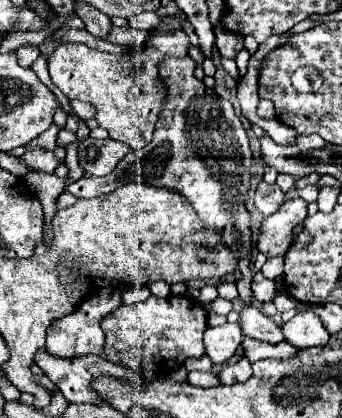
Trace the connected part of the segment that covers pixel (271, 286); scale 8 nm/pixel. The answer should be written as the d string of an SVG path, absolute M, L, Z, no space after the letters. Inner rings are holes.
M257 272L257 274L253 276L251 290L253 290L253 296L255 296L259 302L271 302L271 300L275 298L275 282L267 280L261 272Z

